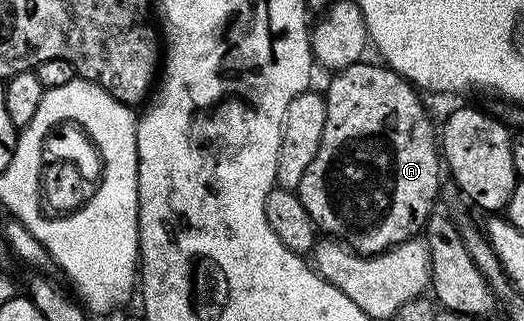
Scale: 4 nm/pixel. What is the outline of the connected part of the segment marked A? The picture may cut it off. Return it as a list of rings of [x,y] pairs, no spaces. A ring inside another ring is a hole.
[[[369,60],[357,62],[348,68],[337,71],[331,77],[334,79],[327,84],[326,90],[324,89],[326,99],[324,136],[320,140],[316,160],[312,160],[312,164],[308,164],[308,172],[304,172],[304,180],[300,180],[296,191],[304,204],[304,208],[308,208],[308,216],[312,216],[314,225],[331,237],[343,241],[358,254],[382,254],[383,251],[390,249],[392,245],[398,245],[417,237],[425,229],[427,220],[435,211],[436,206],[434,204],[440,192],[440,172],[442,173],[442,158],[438,149],[436,126],[430,123],[430,118],[426,115],[426,106],[422,103],[421,98],[423,95],[411,83],[407,82],[401,74],[391,70],[385,64],[375,62],[369,62]]]

